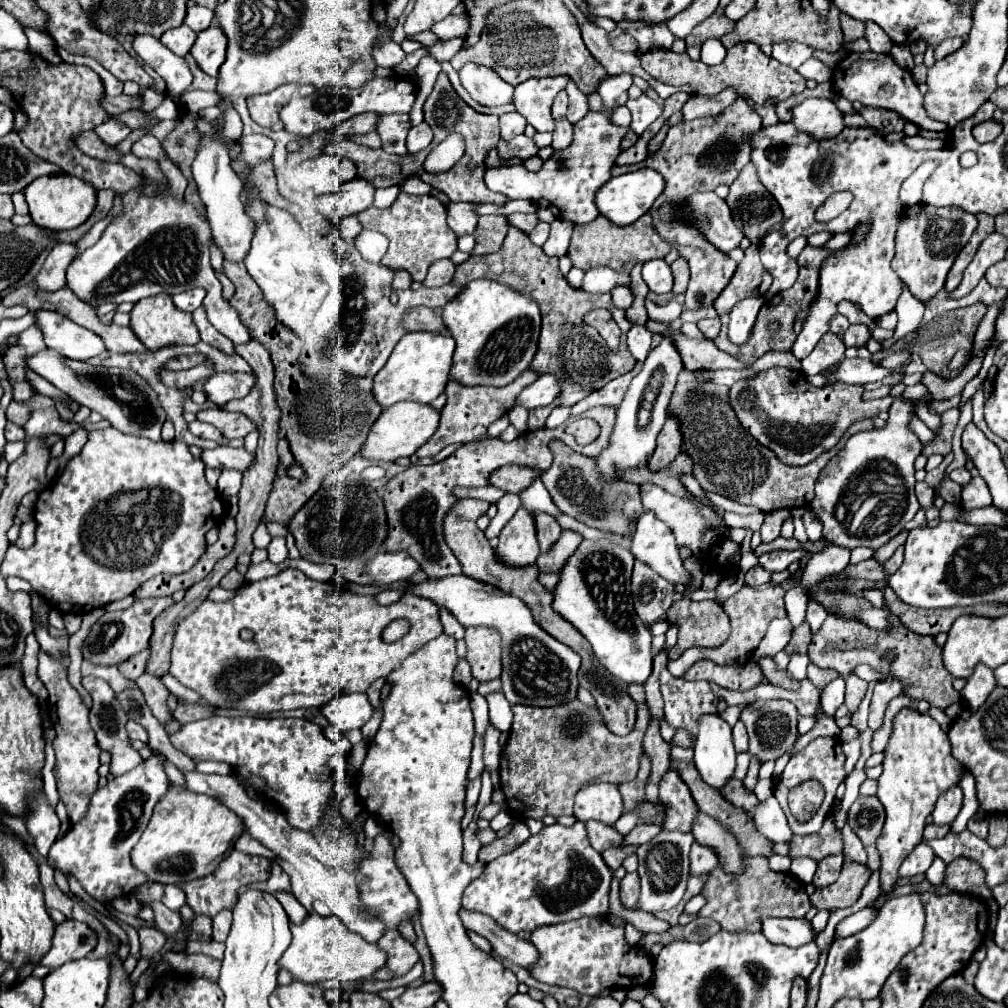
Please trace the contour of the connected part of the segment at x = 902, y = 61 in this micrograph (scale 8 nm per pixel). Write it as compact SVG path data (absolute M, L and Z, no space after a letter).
M894 43L890 55L895 62L904 69L912 70L915 66L914 56L908 45L896 45L896 43Z

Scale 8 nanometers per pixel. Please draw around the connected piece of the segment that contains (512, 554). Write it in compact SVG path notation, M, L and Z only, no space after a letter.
M522 507L506 523L498 539L500 543L496 547L496 553L512 565L530 565L540 555L534 515Z

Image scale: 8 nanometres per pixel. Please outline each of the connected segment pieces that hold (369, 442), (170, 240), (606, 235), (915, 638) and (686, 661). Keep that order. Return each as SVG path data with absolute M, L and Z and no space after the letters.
M400 401L380 413L376 423L370 427L370 433L360 449L360 455L368 461L396 461L398 457L412 457L416 449L424 445L426 439L432 437L432 433L438 427L438 419L440 413L434 411L430 405Z
M154 183L160 189L166 191L164 197L160 199L148 199L146 195L140 195L138 191L130 191L128 195L122 195L124 201L124 213L116 219L116 223L112 223L104 235L100 237L100 241L96 245L92 245L90 249L86 249L84 253L80 253L74 263L68 267L66 271L66 285L72 289L72 293L82 299L84 303L88 303L90 307L98 307L104 301L106 303L136 303L148 295L156 295L156 293L180 293L192 287L204 287L206 289L206 313L210 323L224 333L226 337L232 339L234 345L244 343L250 339L248 329L242 325L240 315L236 315L236 309L222 297L222 287L214 275L214 269L210 265L210 251L208 251L208 239L210 239L210 227L208 221L202 219L194 205L190 203L178 203L174 201L172 193L168 191L168 185L160 185Z
M648 213L642 215L638 221L634 221L632 225L626 225L626 227L610 225L610 221L600 215L592 223L588 223L586 227L574 227L568 257L572 259L572 265L582 269L582 271L598 267L598 265L606 265L606 267L612 267L614 271L630 273L630 269L636 263L644 263L644 261L650 261L656 257L664 257L670 249L672 247L654 231L652 217Z
M830 613L808 647L808 657L814 665L824 669L836 669L842 677L854 673L862 663L876 669L884 679L898 679L904 685L904 693L912 699L926 699L932 707L946 709L960 699L960 693L952 687L954 677L942 663L942 647L936 645L932 635L918 635L908 631L900 619L888 613L888 629L870 629L858 619L840 617Z
M776 585L776 587L766 587L766 589L752 589L752 587L742 587L738 593L734 593L728 601L724 601L722 609L726 611L726 615L730 617L730 625L732 625L732 633L730 637L716 649L688 649L684 655L680 655L674 661L668 661L668 671L674 677L682 677L698 659L710 659L718 665L744 665L750 661L750 655L756 651L758 643L762 641L768 625L772 619L782 619L788 617L786 607L784 607L784 595L786 591Z

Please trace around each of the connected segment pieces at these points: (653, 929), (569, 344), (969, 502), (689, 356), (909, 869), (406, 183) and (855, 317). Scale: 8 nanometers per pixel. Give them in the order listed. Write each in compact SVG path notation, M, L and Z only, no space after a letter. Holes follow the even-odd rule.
M616 879L612 881L612 887L610 887L610 911L612 911L612 915L618 915L626 923L632 923L642 935L648 935L648 933L664 933L664 931L670 929L670 923L668 921L662 921L662 919L658 919L658 917L654 917L650 913L638 911L638 909L626 909L620 903Z
M508 225L508 235L504 239L504 245L500 251L490 253L486 257L470 257L468 261L460 263L456 267L456 273L450 281L450 285L464 287L466 283L474 279L490 279L496 283L504 283L506 287L512 287L514 291L534 299L542 311L542 333L540 333L540 343L538 343L538 353L536 359L532 361L532 369L536 373L550 373L556 377L560 395L546 407L538 407L530 411L528 417L528 427L530 429L542 429L550 411L554 407L566 405L572 407L592 391L604 387L612 379L628 373L636 359L632 359L628 347L626 347L626 333L634 325L632 321L626 319L624 309L616 309L610 303L610 295L590 295L580 289L574 289L568 285L564 275L558 271L558 259L556 257L546 257L546 253L536 247L528 235L514 225ZM606 307L612 309L612 315L622 329L622 339L618 351L612 351L604 339L598 335L598 331L590 325L584 323L584 315L592 309Z
M980 475L972 477L968 485L962 489L962 507L964 509L976 509L976 507L988 507L992 503L992 495Z
M649 319L647 329L652 333L660 335L670 335L674 337L674 343L678 345L678 351L682 355L684 367L694 371L694 369L742 369L744 365L732 357L726 351L720 351L714 341L698 341L698 339L688 339L680 331L674 331L673 328L666 326L664 323L652 321Z
M922 841L902 863L900 867L900 877L912 877L916 873L926 873L928 867L932 865L932 859L934 859L934 853L932 849Z
M408 175L402 183L400 189L404 193L412 193L412 195L428 195L432 191L432 187L428 187L428 183L424 183L418 175Z
M841 301L838 304L837 309L840 314L844 315L848 319L850 324L864 323L868 325L868 328L870 329L871 333L876 327L876 322L874 320L871 320L862 311L860 311L859 313L854 304L852 304L850 301Z

